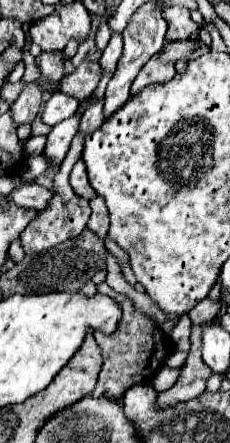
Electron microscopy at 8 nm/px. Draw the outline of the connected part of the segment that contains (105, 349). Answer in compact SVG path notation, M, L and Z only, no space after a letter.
M116 294L114 300L120 302L124 310L116 332L112 334L102 334L100 330L94 332L94 338L102 348L102 356L104 356L104 364L98 376L98 384L94 388L94 396L108 396L120 400L126 388L144 382L144 378L154 378L154 372L160 370L166 356L170 354L170 340L166 336L158 336L158 326L152 322L152 318L148 318L138 308L134 308L128 296Z

